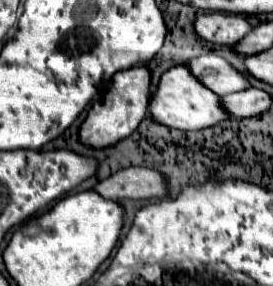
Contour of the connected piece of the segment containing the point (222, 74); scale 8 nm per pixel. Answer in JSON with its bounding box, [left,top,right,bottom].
[185,54,249,96]

